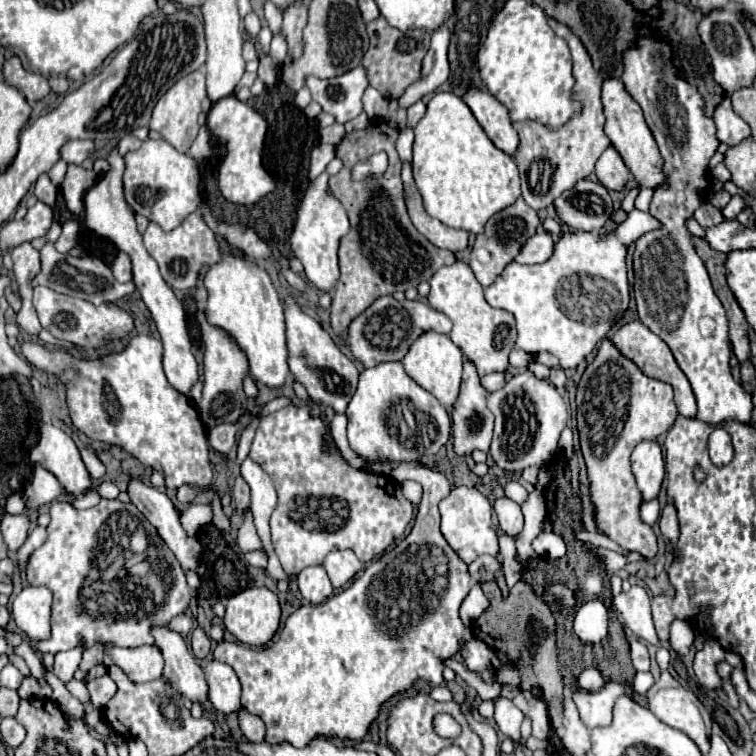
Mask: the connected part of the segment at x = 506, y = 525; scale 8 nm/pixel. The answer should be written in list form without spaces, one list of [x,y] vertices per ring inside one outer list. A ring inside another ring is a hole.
[[[499,498],[495,502],[495,512],[499,516],[501,530],[515,540],[523,530],[523,514],[521,514],[519,504],[511,502],[509,498]]]

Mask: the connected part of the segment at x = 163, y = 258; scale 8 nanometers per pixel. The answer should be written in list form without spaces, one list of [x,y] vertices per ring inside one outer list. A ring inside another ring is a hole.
[[[199,212],[189,214],[175,230],[167,232],[167,234],[155,222],[149,222],[149,226],[143,234],[143,242],[145,242],[145,248],[147,248],[149,256],[159,264],[163,280],[171,288],[193,288],[197,284],[199,270],[205,264],[211,266],[211,264],[219,262],[219,248],[217,248],[219,244],[215,240],[215,234],[203,222]]]

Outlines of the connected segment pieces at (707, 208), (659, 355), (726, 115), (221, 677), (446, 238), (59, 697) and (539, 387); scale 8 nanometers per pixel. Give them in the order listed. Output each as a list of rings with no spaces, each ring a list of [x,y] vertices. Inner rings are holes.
[[[705,200],[703,206],[695,212],[693,218],[695,218],[703,228],[713,228],[713,226],[719,226],[719,224],[723,222],[723,214],[721,214],[721,210],[715,208],[715,206],[711,206],[707,200]]]
[[[635,320],[635,322],[629,322],[623,328],[619,328],[613,334],[611,342],[615,344],[617,350],[621,350],[621,354],[625,354],[625,358],[633,360],[645,376],[661,380],[661,382],[667,382],[667,384],[673,386],[673,390],[675,390],[675,402],[677,402],[677,408],[679,408],[681,416],[693,418],[697,414],[697,400],[695,400],[695,394],[691,390],[691,384],[689,384],[687,376],[681,372],[681,368],[677,366],[671,350],[667,348],[667,344],[659,336],[655,336],[647,326],[643,326],[639,320]]]
[[[725,98],[715,114],[713,114],[713,122],[717,126],[717,138],[719,142],[727,144],[727,146],[737,146],[739,142],[743,142],[745,138],[751,136],[751,128],[733,112],[729,98]]]
[[[211,660],[205,668],[205,680],[209,686],[209,702],[221,714],[233,714],[241,708],[241,682],[231,666]]]
[[[403,162],[403,170],[401,170],[401,178],[403,178],[403,186],[405,186],[405,204],[409,210],[409,218],[413,222],[413,226],[435,246],[451,250],[451,252],[463,252],[467,248],[467,240],[469,234],[465,230],[455,230],[445,226],[443,222],[439,222],[437,218],[431,218],[421,204],[421,194],[413,182],[411,176],[411,164]]]
[[[45,672],[45,676],[47,676],[49,686],[53,688],[53,696],[51,696],[51,700],[57,702],[57,706],[59,706],[63,712],[67,712],[67,714],[71,714],[71,716],[75,716],[75,718],[79,720],[79,718],[83,716],[83,704],[67,692],[65,684],[63,684],[57,676],[47,674],[47,672]]]
[[[527,370],[513,376],[505,388],[491,392],[487,406],[495,414],[495,432],[489,454],[501,470],[515,474],[527,466],[543,466],[553,458],[559,434],[569,418],[569,408],[551,382],[537,378]]]

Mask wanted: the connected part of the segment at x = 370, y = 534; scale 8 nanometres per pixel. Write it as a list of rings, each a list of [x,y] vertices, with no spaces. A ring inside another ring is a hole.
[[[317,402],[317,406],[326,414],[326,424],[321,418],[313,418],[313,414],[309,414],[309,406],[305,404],[285,406],[277,412],[263,416],[257,424],[253,446],[249,452],[249,456],[273,478],[277,490],[279,502],[273,510],[273,516],[269,518],[271,540],[275,546],[275,554],[289,576],[299,574],[307,566],[321,564],[325,556],[335,548],[351,548],[357,558],[367,564],[373,558],[381,556],[393,540],[403,536],[405,528],[413,518],[413,504],[401,494],[401,486],[391,476],[355,470],[343,460],[329,428],[335,410],[321,402]]]

